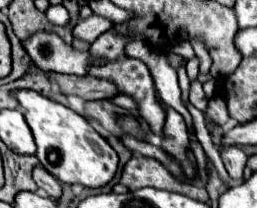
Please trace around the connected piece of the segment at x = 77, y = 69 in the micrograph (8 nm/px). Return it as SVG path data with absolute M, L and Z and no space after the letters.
M39 31L31 39L23 41L23 47L31 55L31 61L47 71L57 73L71 73L71 75L85 75L87 65L91 63L89 53L75 51L71 45L65 45L63 39L55 33Z

